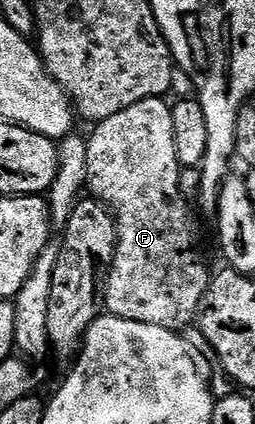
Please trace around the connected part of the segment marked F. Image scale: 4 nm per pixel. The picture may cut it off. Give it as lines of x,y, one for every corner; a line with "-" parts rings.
148,97
96,122
92,126
93,134
87,137
85,184
88,192
93,192
90,194
96,200
108,205
117,219
117,250
105,279
104,308
115,317
184,331
198,320
202,312
211,272
204,259
196,253
201,241
201,225
189,206
192,205
190,198
183,196
179,187
182,165
176,158
172,108
167,102
159,97

